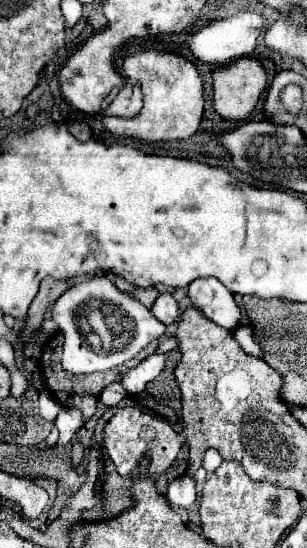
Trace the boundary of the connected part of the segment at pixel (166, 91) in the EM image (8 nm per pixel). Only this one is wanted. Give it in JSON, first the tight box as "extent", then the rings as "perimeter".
{"extent":[102,50,204,142],"perimeter":[[[144,50],[124,60],[124,74],[126,78],[134,78],[140,84],[144,106],[140,114],[134,118],[103,116],[102,124],[108,132],[116,136],[130,136],[148,142],[158,142],[158,140],[190,138],[198,130],[204,110],[204,98],[202,98],[202,78],[192,62],[176,54]]]}

